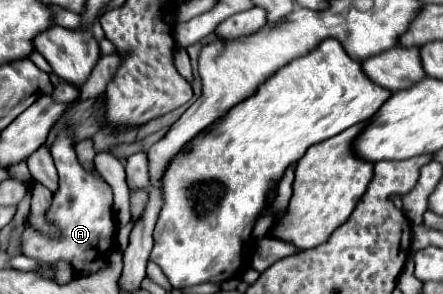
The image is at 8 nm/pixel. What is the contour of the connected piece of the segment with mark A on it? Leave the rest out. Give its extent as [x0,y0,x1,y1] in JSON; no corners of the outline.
[22,131,114,277]

